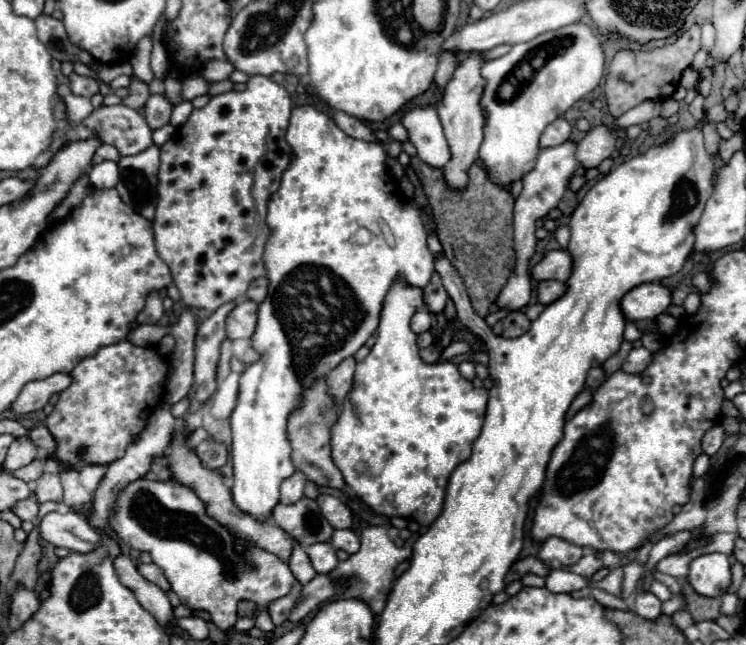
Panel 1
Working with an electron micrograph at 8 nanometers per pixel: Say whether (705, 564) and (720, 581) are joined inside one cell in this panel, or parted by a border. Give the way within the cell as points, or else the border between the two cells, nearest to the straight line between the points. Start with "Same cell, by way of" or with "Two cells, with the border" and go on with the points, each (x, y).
Same cell, by way of (713, 572)

